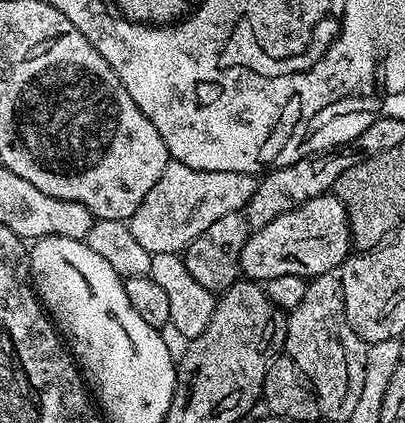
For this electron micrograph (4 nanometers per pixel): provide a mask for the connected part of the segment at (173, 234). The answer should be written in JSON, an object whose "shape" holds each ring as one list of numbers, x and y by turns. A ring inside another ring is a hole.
{"shape":[[170,160,167,167,163,167,163,175,159,175,159,183,147,191,147,199,139,203,135,215,128,219,128,227,131,235,135,235,135,243,146,249,148,253,181,253,189,244,215,219,223,219,223,215,231,215,231,211,242,209,251,199,251,195,257,190,258,178,251,173,239,171,199,171,195,167,187,167,187,163,179,163]]}

